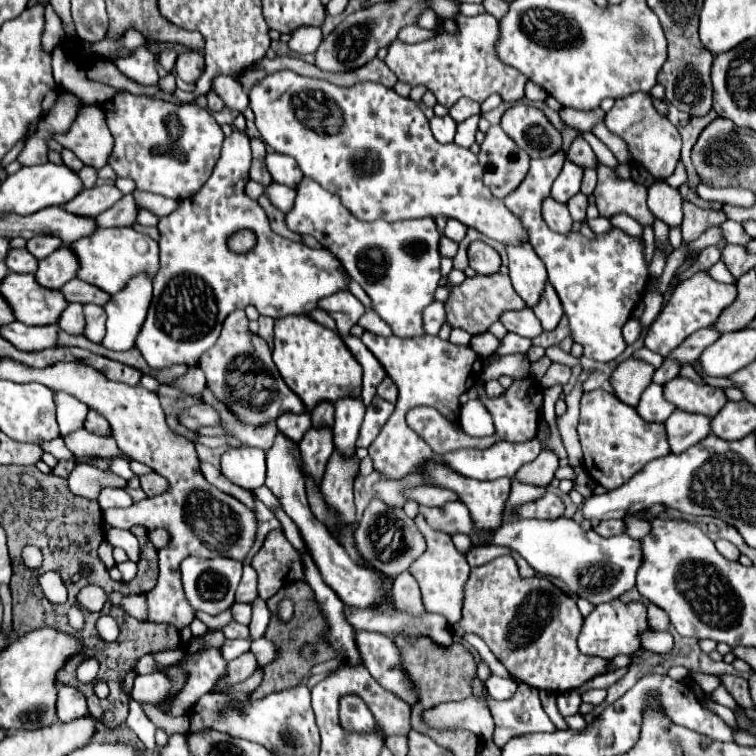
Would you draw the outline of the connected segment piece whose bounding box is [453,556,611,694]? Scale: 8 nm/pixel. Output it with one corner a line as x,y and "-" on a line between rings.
501,556
491,560
485,566
471,568
469,582
465,586
465,602
463,602
463,618
459,624
453,626
453,632
457,636
463,636
465,632
479,634
489,650
501,660
501,664
515,674
521,682
537,688
537,690
549,690
555,694
569,692
579,688
583,682
605,674
609,670
611,660
603,660
597,656
581,654
577,646
577,638
583,626
583,614
577,608
577,598
565,594
561,588
553,586
549,578
541,578
539,574
533,578
523,578
515,566
515,560
511,556

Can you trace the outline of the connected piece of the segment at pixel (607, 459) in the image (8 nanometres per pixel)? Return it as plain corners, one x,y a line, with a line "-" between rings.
605,390
583,392
577,432
583,446
583,468
587,468
589,476
605,490
619,488
637,472
641,472
647,462
669,454
663,424
643,422
635,408
623,404
615,394

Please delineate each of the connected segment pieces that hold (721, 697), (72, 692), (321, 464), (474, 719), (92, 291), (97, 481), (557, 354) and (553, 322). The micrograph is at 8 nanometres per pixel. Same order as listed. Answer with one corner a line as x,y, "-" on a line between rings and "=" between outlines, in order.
719,686
717,690
714,690
711,694
711,699
715,702
719,702
719,704
723,704
723,706
726,706
728,708
735,708
737,706
737,702
733,700
733,696
725,690
725,686
=
59,684
57,686
57,718
61,722
71,722
73,718
83,718
85,714
89,714
85,696
73,686
=
315,426
307,430
305,438
299,442
299,452
305,464
305,472
315,478
315,482
321,482
321,476
325,472
325,464
333,452
333,432
331,430
317,430
=
471,696
463,702
445,702
433,710
425,710
423,720
427,726
441,730
465,729
477,734
481,740
493,738
493,716
483,696
=
73,278
69,280
61,292
65,294
67,302
79,302
79,304
87,304
87,302
93,302
93,304
101,304
105,306
105,302
109,302
109,294
105,294
105,290
93,286
93,284
87,284
87,282
81,282
79,278
=
77,464
73,472
69,474
67,482
69,482
71,492
83,498
91,498
91,500
99,500
99,494
105,488
127,486
127,482
123,478
117,478
117,474
113,474
111,470
103,472
87,464
=
558,346
545,350
545,355
554,363
567,364
570,367
580,364
580,359
562,351
=
549,282
545,284
545,294
541,294
541,302
537,302
537,306
533,306
533,312
537,314
537,318
541,320
541,326
545,330
553,330
557,326
559,318
563,316
559,296

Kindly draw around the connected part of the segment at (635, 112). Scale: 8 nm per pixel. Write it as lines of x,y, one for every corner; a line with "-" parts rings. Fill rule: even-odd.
635,92
625,98
619,98
615,106
607,112
605,126
627,142
633,160
645,166
657,180
665,180
675,172
681,152
681,136
677,128
667,120
667,116
661,116
653,108
651,96
647,92

